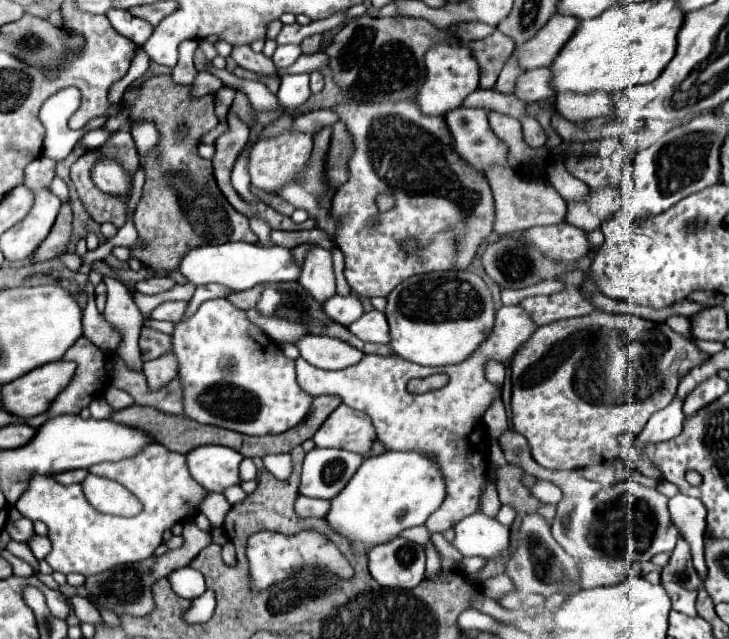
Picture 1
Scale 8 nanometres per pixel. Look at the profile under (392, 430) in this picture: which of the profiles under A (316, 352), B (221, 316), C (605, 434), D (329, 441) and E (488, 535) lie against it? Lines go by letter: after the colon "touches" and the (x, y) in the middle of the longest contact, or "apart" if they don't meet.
A: touches (330, 369)
B: touches (297, 382)
C: touches (520, 345)
D: touches (364, 413)
E: touches (464, 517)

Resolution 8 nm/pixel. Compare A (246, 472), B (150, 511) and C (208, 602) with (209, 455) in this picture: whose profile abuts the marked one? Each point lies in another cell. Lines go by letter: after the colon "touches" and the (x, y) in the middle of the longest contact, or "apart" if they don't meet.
A: touches (238, 470)
B: touches (191, 475)
C: apart

